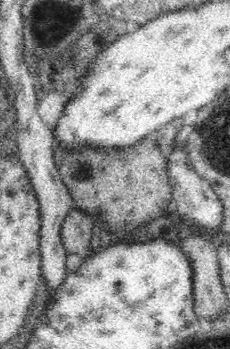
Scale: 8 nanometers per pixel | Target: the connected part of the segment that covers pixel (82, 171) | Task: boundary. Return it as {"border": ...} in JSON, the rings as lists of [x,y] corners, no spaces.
{"border":[[[151,135],[138,140],[130,148],[82,148],[82,150],[65,150],[65,148],[56,147],[55,161],[60,171],[62,181],[75,204],[75,208],[93,215],[98,222],[107,222],[110,230],[136,230],[140,224],[148,225],[160,217],[164,210],[168,208],[173,199],[170,185],[170,178],[167,171],[167,157],[157,147],[156,141]]]}

